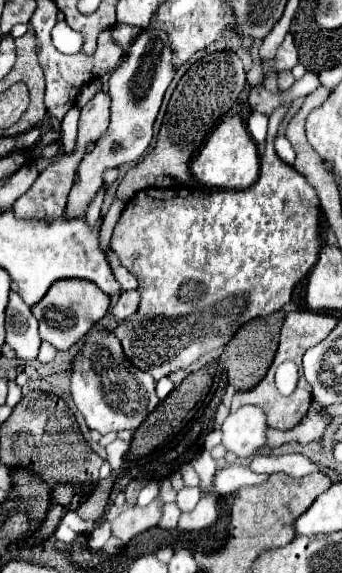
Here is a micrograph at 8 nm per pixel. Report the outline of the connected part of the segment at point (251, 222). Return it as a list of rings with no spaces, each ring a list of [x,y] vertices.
[[[268,141],[266,143],[266,153],[260,159],[260,175],[256,179],[256,183],[248,189],[240,189],[240,191],[232,191],[232,189],[186,189],[186,187],[176,187],[176,189],[144,189],[138,191],[124,207],[120,221],[114,227],[114,235],[112,235],[112,249],[118,253],[122,265],[138,279],[138,293],[140,293],[140,305],[138,311],[130,317],[124,319],[116,329],[114,335],[120,339],[126,357],[140,369],[146,371],[154,377],[154,381],[182,371],[186,367],[190,367],[192,363],[196,363],[202,355],[206,355],[212,349],[224,347],[234,333],[248,323],[254,317],[264,317],[270,315],[272,311],[278,311],[282,305],[286,305],[292,297],[292,289],[296,287],[296,283],[300,283],[306,273],[310,271],[310,267],[316,263],[318,257],[318,249],[320,249],[320,229],[318,229],[318,219],[320,219],[320,207],[318,207],[318,195],[314,191],[314,187],[298,173],[294,171],[294,167],[290,167],[288,163],[284,163],[282,159],[278,159],[274,145]]]

